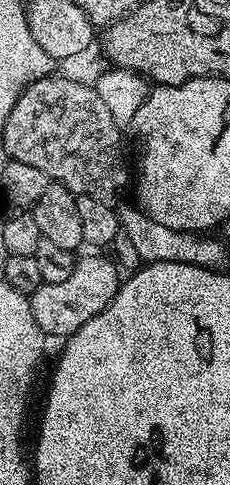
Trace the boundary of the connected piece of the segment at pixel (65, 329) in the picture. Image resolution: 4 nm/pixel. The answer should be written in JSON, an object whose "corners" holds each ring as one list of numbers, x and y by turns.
{"corners":[[88,254,92,255,86,256,85,259,77,258,74,273,70,273,70,277,66,277,66,281,43,282,30,297,34,321,38,321,45,336,67,337,72,335,82,325,86,325,86,321,90,321,90,317,102,313,102,309,106,309,106,305,110,305,110,301,115,297,116,290,119,289,122,282,122,275,117,264,111,258,108,260,104,256,107,254]]}

